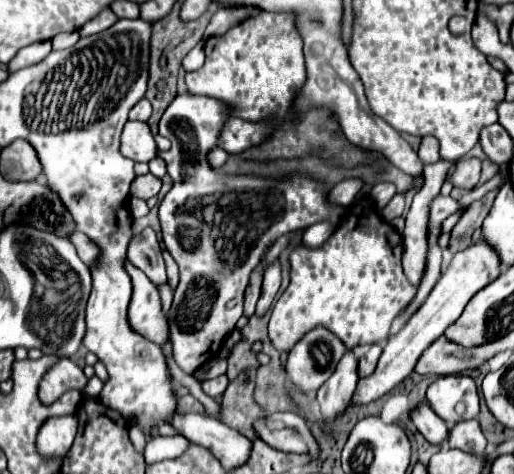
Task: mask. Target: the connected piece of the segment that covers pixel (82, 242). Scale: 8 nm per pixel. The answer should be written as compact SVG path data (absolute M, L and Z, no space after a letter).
M73 233L71 235L71 241L75 243L75 247L77 247L77 255L79 255L79 259L87 265L87 267L91 267L91 265L95 265L95 261L99 259L99 253L101 253L101 249L85 235L85 233Z

